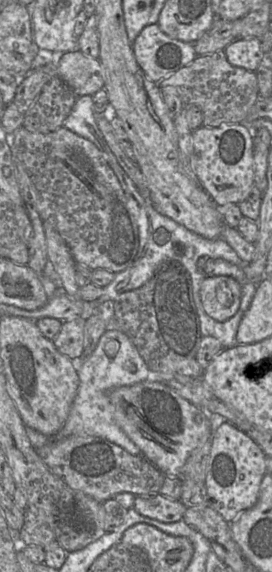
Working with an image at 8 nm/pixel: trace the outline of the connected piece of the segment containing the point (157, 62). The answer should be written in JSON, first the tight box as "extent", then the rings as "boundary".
{"extent":[132,24,198,84],"boundary":[[[157,24],[146,26],[132,43],[132,49],[143,73],[157,84],[198,56],[193,44],[169,37]]]}

